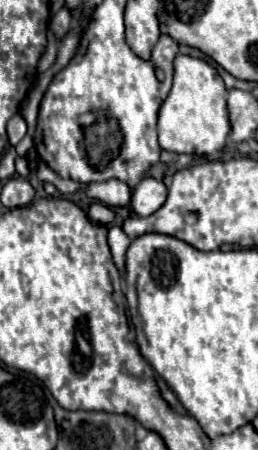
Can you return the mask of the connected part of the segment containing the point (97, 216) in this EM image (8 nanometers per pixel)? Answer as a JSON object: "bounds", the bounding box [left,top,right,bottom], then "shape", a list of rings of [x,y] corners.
{"bounds":[88,202,116,226],"shape":[[[94,202],[94,204],[90,206],[88,216],[90,216],[94,222],[104,224],[104,226],[108,226],[110,222],[114,222],[114,218],[116,218],[116,214],[114,214],[114,210],[112,210],[110,206],[104,206],[104,204],[98,204],[98,202]]]}

